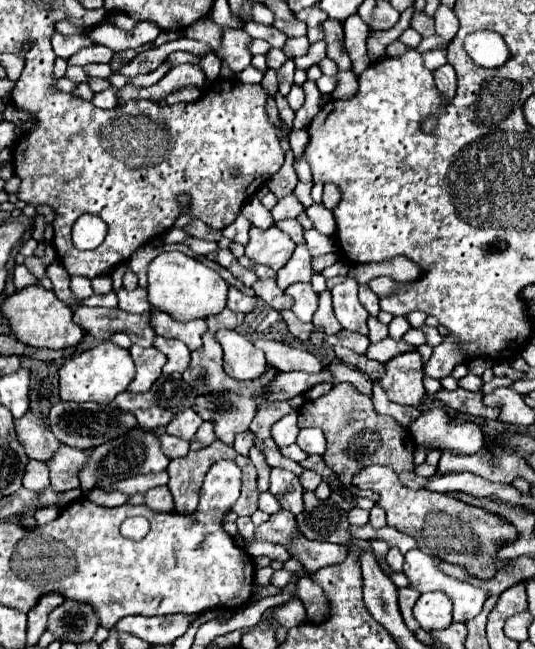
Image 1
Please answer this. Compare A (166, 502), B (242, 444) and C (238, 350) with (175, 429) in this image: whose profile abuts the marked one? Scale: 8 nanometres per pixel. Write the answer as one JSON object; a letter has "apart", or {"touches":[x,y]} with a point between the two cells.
{"A":"apart","B":"apart","C":"apart"}

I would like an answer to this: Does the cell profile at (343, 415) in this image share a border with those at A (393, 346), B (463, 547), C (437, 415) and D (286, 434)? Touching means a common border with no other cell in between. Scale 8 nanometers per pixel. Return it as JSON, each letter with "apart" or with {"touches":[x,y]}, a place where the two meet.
{"A":"apart","B":{"touches":[389,468]},"C":{"touches":[411,436]},"D":{"touches":[297,420]}}

